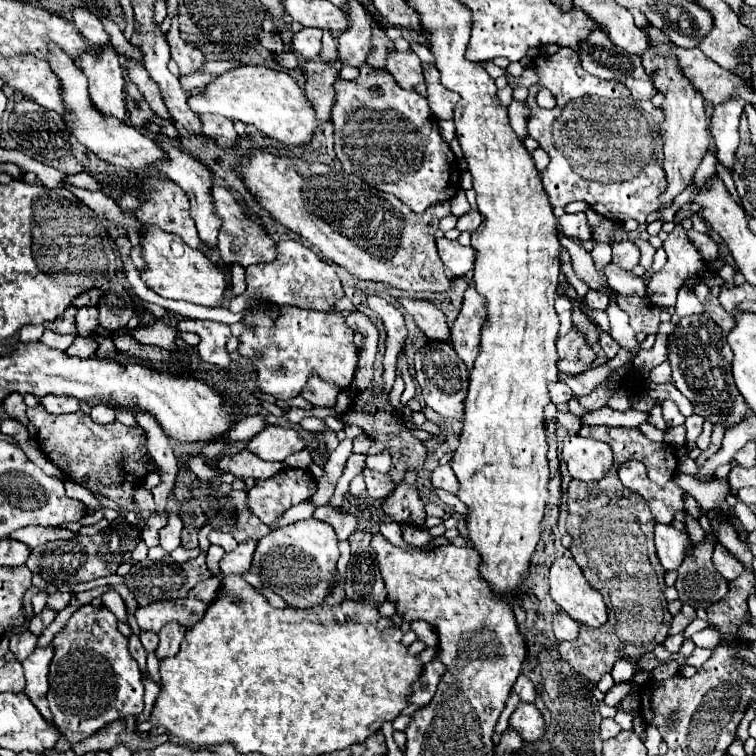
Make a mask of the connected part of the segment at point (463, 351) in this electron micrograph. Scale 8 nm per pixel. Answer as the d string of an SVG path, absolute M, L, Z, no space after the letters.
M470 286L464 294L464 304L460 308L460 314L450 328L450 344L468 370L472 368L478 356L480 328L484 324L484 318L486 318L484 298Z

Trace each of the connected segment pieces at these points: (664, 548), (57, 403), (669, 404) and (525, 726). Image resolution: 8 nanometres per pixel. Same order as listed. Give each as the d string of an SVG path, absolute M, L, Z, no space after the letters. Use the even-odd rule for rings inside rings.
M656 524L656 554L664 570L676 570L686 554L690 536L676 530L672 524Z
M44 396L42 404L52 414L66 414L80 410L80 400L74 400L74 396Z
M664 400L664 402L662 402L662 414L664 414L664 419L669 427L682 425L682 421L685 419L685 417L679 411L677 405L674 404L672 400ZM668 419L670 419L671 422L676 423L668 423Z
M520 702L512 712L508 726L514 728L524 740L538 740L544 734L544 720L534 704Z

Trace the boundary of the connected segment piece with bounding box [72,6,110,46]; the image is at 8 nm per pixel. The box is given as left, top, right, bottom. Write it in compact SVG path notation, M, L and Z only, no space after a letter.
M74 6L72 16L74 16L74 26L78 28L78 32L80 32L92 46L94 46L94 44L110 44L110 38L108 38L108 34L106 34L106 30L102 28L100 20L98 20L88 8Z

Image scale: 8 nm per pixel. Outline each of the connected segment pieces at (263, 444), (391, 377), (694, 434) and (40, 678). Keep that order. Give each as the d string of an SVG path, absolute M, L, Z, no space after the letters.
M266 426L260 434L246 442L246 450L268 462L282 462L302 448L304 442L300 440L298 432L282 426Z
M368 296L368 308L372 312L376 312L376 316L380 318L380 322L384 324L384 330L386 330L386 354L384 354L382 382L384 382L384 396L388 396L392 390L392 384L396 380L394 362L406 340L406 324L404 324L402 312L380 296Z
M692 414L685 420L686 439L695 442L702 432L704 418L697 414Z
M50 644L46 648L36 648L28 656L28 660L22 662L24 676L26 676L24 692L28 694L32 704L38 708L38 712L42 712L44 720L50 722L50 724L54 724L54 722L52 722L52 716L50 716L46 694L48 694L48 666L50 666L52 656L54 656L54 648Z

